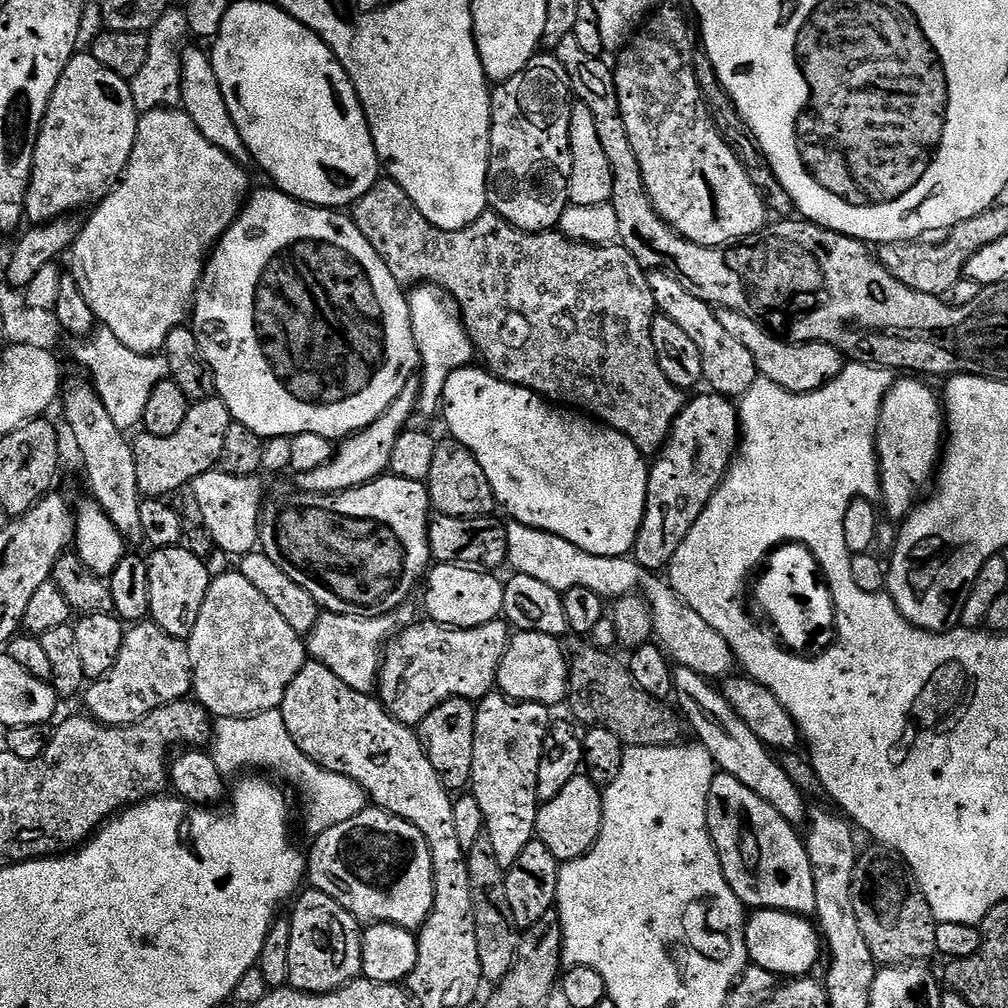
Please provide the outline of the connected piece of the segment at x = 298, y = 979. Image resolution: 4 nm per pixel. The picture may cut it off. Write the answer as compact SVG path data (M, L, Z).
M304 890L295 897L296 909L290 913L290 978L288 984L303 992L333 992L343 984L362 976L362 935L361 921L357 920L350 910L346 910L330 894L322 894L315 890Z

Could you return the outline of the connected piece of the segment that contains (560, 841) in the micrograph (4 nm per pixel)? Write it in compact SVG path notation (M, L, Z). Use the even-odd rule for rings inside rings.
M578 774L558 790L558 795L539 805L536 814L535 839L542 843L561 862L576 860L584 856L594 846L602 830L604 798L601 789L587 774Z

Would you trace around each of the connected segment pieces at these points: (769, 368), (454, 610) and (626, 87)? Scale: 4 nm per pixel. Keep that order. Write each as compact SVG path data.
M717 307L715 309L718 322L722 322L726 334L730 338L735 338L737 342L742 342L746 350L756 360L757 373L763 379L774 382L791 392L813 392L819 388L825 388L838 374L842 374L846 363L843 352L839 352L834 346L829 344L794 344L765 328L758 320L753 320L751 316L742 314L738 310Z
M436 564L427 573L423 585L427 619L448 628L477 628L491 620L501 619L504 584L496 576L499 575L479 568L464 568L460 564Z
M671 6L655 9L651 19L615 57L618 102L626 122L630 146L634 146L638 166L642 166L648 197L660 217L690 242L711 248L732 246L763 232L769 223L770 211L764 204L761 192L748 176L748 169L737 156L735 147L716 128L712 111L695 77L695 52L698 44L692 41L692 32L694 36L693 25L692 28L688 25L687 18L678 9Z

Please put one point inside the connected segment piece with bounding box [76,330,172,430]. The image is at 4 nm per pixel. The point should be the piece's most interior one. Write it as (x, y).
(125, 380)

